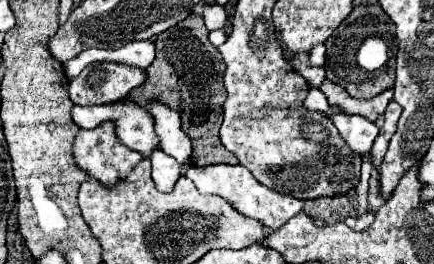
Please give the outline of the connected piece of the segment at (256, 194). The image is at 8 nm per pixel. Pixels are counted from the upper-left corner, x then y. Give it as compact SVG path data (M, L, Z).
M213 164L213 166L191 166L185 172L187 178L191 178L191 182L197 186L197 190L201 194L217 194L221 198L225 198L235 210L239 210L245 216L251 218L267 218L267 226L271 230L277 230L281 224L285 224L289 218L293 218L295 214L301 212L303 208L303 200L291 198L289 194L279 194L269 190L267 186L255 182L253 174L245 168L245 166L231 166L231 164Z

